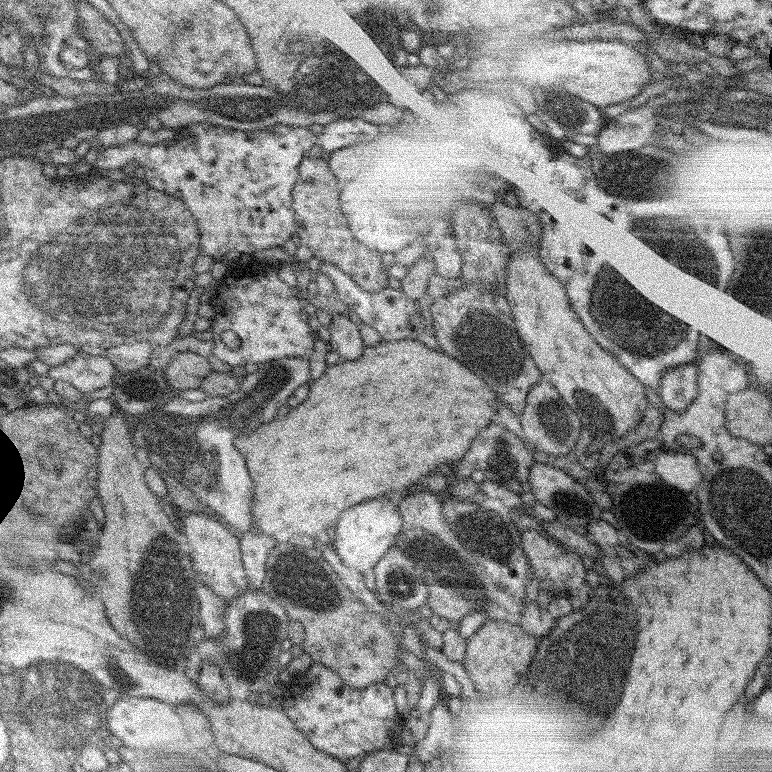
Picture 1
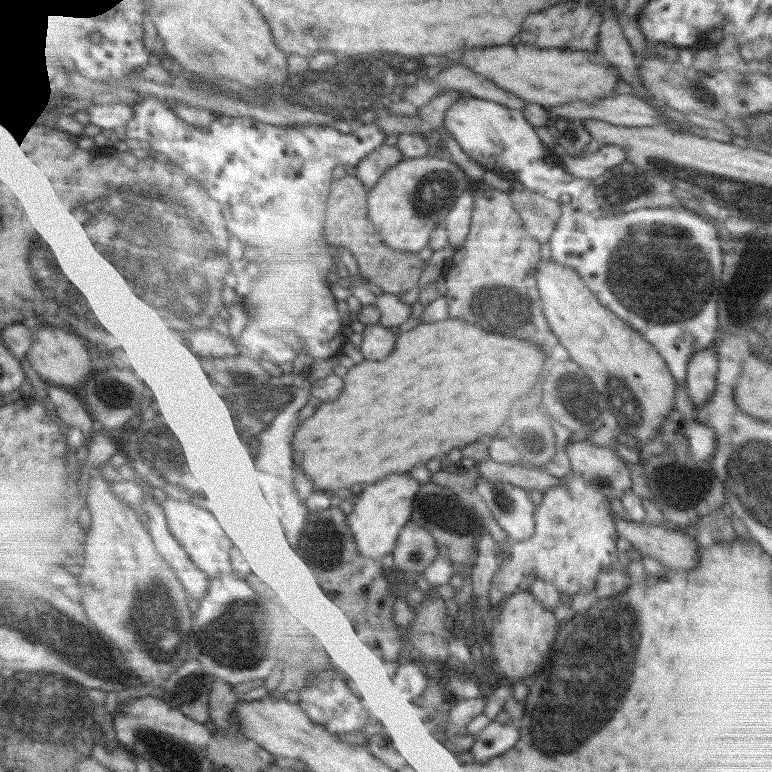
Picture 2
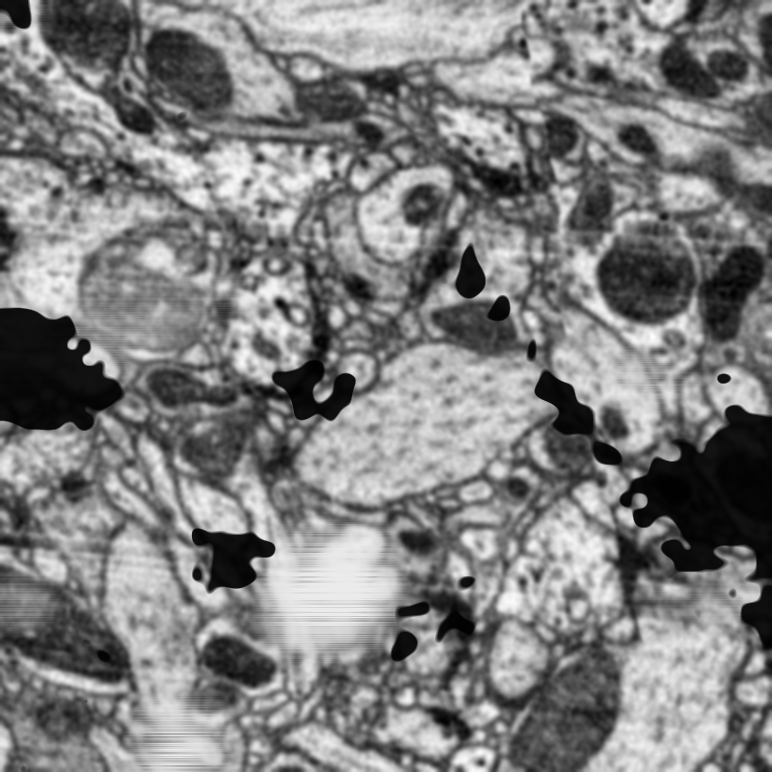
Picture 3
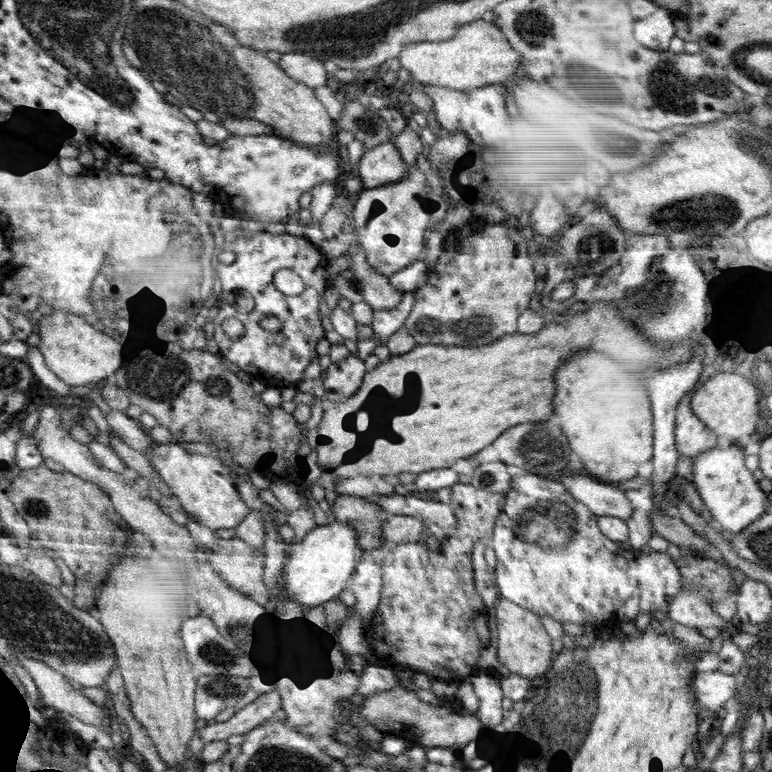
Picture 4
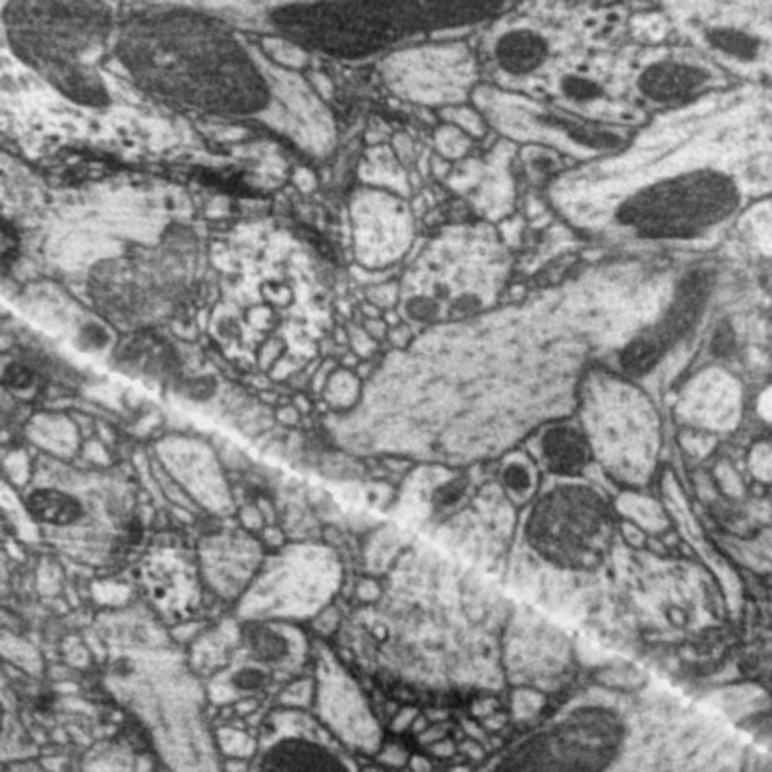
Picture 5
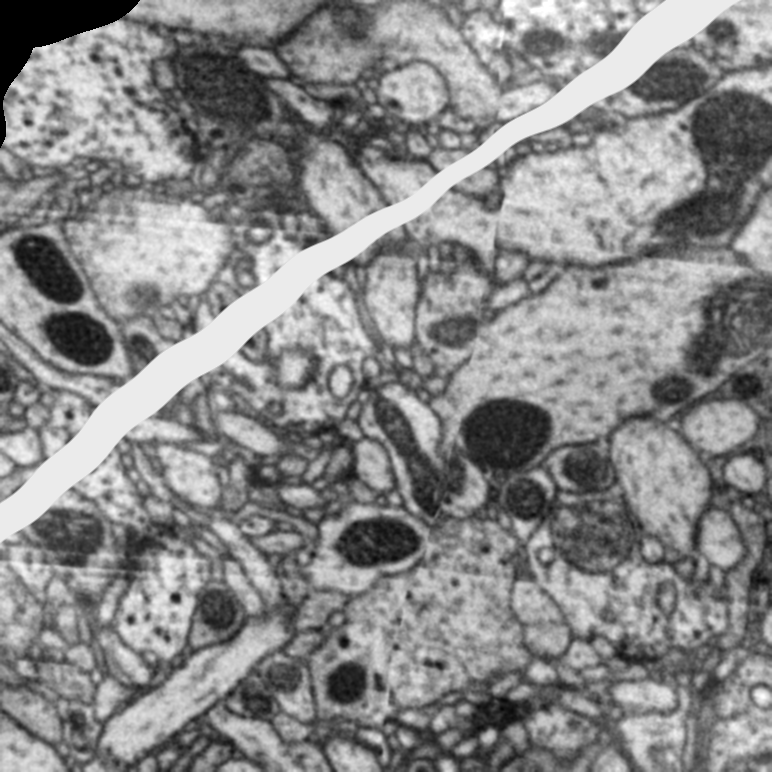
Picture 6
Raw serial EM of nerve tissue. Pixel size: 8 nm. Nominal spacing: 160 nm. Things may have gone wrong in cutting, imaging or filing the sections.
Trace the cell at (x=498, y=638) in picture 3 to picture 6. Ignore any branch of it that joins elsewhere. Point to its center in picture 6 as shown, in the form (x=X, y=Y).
(x=548, y=635)

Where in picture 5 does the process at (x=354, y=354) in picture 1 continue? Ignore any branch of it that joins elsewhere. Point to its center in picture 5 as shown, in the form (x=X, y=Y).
(x=343, y=387)

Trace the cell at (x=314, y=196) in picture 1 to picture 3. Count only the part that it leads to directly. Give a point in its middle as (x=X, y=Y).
(x=367, y=277)

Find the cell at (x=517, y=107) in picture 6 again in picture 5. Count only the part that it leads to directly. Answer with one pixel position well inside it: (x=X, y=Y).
(x=451, y=142)

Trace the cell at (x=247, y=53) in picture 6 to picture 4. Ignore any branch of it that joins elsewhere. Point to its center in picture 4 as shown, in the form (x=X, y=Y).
(x=311, y=72)

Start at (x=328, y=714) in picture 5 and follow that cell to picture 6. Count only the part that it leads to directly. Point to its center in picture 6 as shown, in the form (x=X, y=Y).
(x=357, y=766)

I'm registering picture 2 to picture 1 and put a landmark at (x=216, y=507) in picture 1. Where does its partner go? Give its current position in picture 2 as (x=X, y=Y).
(x=206, y=510)

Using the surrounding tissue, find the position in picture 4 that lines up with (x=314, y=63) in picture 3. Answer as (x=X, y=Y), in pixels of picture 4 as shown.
(x=316, y=59)

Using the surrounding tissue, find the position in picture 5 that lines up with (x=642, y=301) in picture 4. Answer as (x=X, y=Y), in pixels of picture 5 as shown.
(x=633, y=286)

